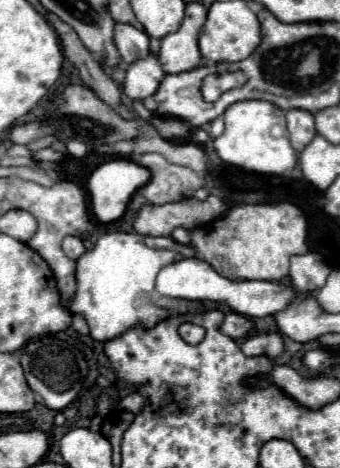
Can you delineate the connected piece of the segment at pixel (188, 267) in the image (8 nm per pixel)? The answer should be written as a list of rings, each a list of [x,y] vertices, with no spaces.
[[[184,258],[180,262],[172,262],[164,266],[164,272],[158,274],[158,292],[166,298],[184,298],[184,300],[212,300],[212,302],[224,302],[232,310],[250,316],[270,316],[276,314],[292,304],[292,300],[298,296],[292,286],[276,284],[276,282],[264,282],[264,280],[246,280],[246,282],[232,282],[228,278],[222,278],[208,266],[208,262],[200,258]]]

